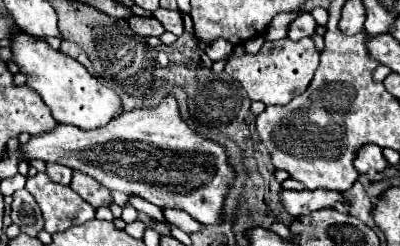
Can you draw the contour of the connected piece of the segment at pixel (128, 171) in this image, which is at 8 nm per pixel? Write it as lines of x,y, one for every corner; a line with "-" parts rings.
165,95
157,107
143,107
133,109
127,113
121,113
113,121
109,121
105,127
99,127
95,131
81,131
73,125
57,125
49,133
39,133
37,137
31,137
27,143
19,143
21,159
33,161
41,159
45,163
59,163
73,171
85,173
105,185
111,191
121,191
125,195
137,195
161,209
181,209
187,211
195,221
203,225
217,225
221,223
223,205
227,199
227,193
231,189
231,183
235,179
235,169
229,165
225,147
217,141
205,139
199,133
195,133
187,121
183,121
179,113
179,103
173,95

